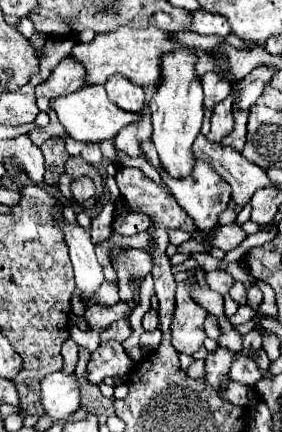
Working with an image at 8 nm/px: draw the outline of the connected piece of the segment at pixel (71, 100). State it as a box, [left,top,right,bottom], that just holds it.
[51,85,141,143]

